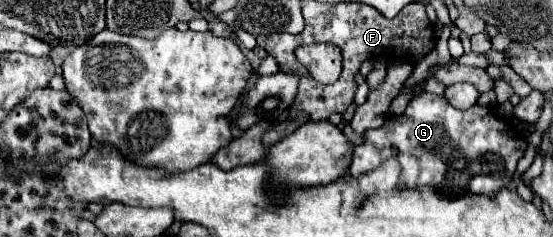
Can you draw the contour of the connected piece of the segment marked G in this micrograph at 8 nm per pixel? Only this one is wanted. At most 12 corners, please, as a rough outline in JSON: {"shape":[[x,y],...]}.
{"shape":[[418,94],[366,130],[352,176],[494,196],[526,140],[490,108]]}

